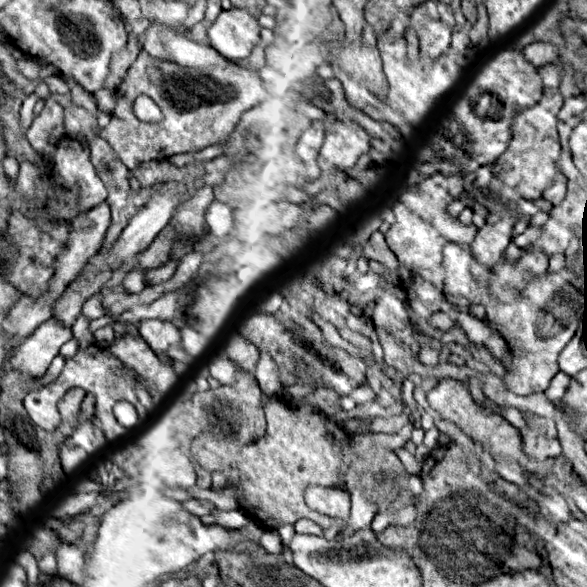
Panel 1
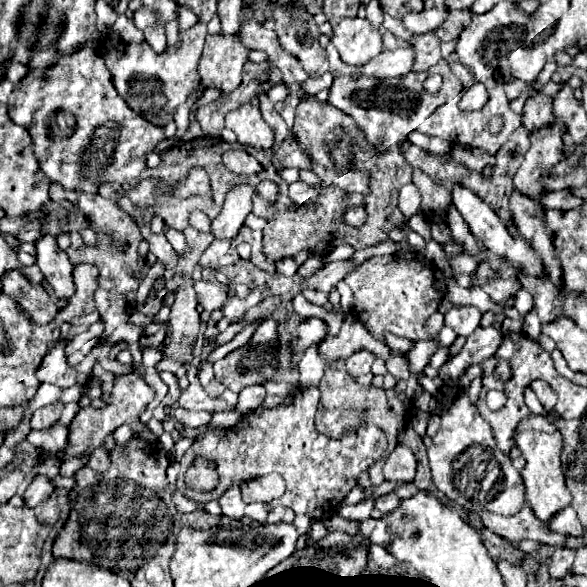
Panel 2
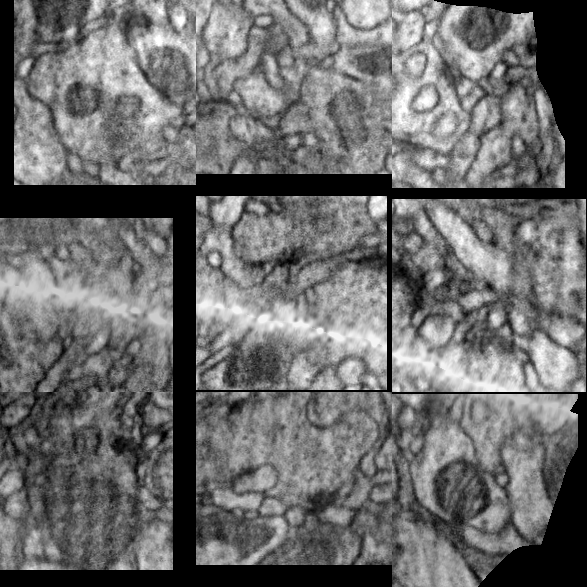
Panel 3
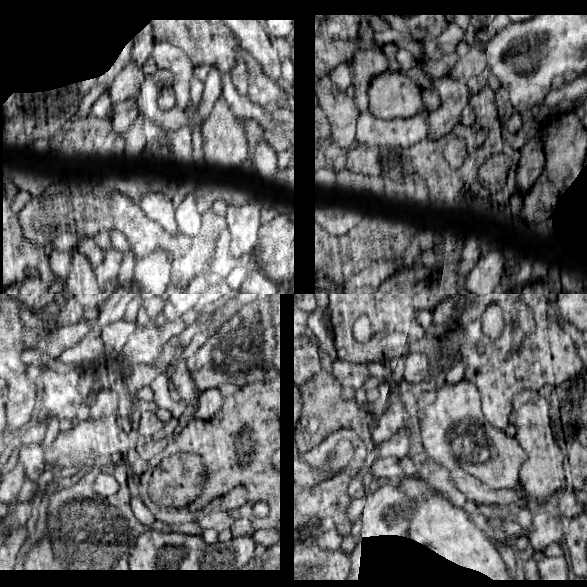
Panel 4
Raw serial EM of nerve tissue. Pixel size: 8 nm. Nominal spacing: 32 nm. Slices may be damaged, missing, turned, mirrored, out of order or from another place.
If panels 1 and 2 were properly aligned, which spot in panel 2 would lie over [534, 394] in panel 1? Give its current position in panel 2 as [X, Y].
[52, 385]

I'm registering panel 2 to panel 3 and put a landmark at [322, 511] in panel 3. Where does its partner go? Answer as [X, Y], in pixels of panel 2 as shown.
[330, 520]

